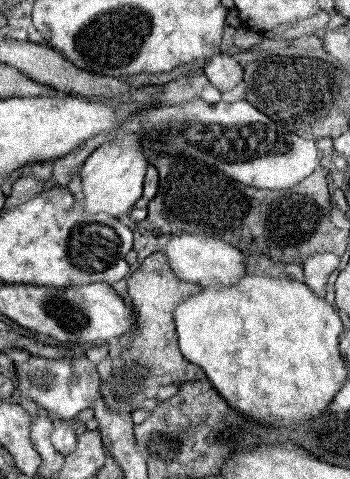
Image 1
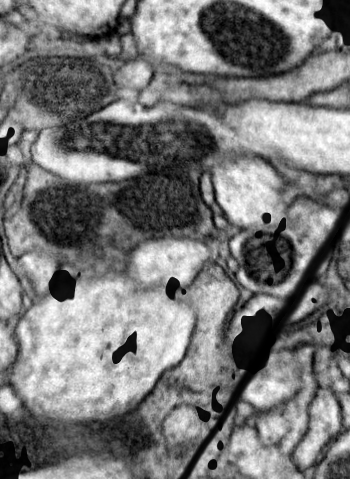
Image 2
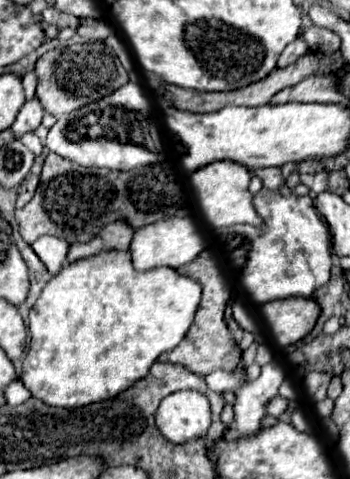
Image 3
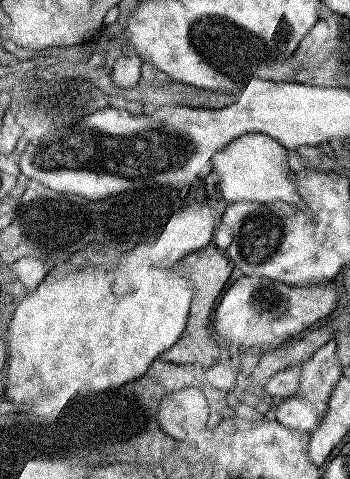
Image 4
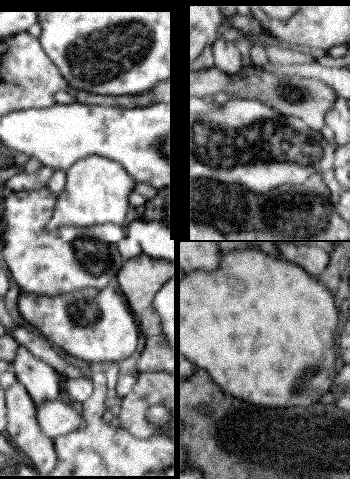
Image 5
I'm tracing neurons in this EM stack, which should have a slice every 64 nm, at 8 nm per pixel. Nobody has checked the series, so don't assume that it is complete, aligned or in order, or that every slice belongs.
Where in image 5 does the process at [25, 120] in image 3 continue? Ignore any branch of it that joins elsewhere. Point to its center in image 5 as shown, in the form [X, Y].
[338, 119]

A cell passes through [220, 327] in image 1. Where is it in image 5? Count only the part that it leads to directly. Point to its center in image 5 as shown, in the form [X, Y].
[263, 329]

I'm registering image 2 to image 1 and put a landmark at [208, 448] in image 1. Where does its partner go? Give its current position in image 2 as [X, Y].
[154, 452]

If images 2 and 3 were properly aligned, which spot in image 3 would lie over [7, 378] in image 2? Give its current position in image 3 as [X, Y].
[13, 373]

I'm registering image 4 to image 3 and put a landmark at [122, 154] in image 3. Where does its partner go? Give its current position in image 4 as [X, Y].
[95, 183]

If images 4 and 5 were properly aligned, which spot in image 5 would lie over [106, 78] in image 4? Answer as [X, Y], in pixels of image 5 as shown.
[248, 69]

